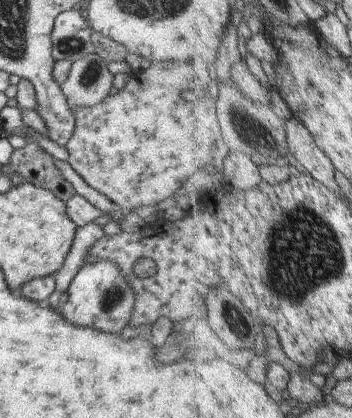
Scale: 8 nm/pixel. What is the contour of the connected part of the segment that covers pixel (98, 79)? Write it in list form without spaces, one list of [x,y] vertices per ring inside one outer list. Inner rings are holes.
[[[96,53],[89,54],[74,61],[68,71],[66,80],[60,85],[71,113],[76,107],[89,107],[101,101],[112,88],[112,76],[107,69],[107,62]]]

